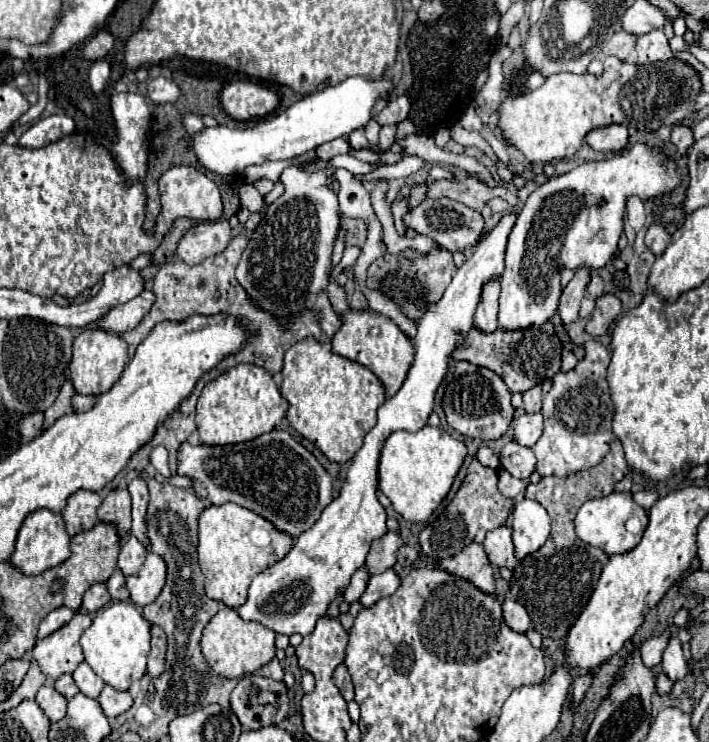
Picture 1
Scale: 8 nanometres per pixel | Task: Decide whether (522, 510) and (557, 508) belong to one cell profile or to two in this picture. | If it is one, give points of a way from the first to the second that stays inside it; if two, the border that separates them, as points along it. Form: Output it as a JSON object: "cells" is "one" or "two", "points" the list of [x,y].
{"cells":"two","points":[[519,561],[528,557],[531,553],[536,553],[545,545],[551,532],[551,522],[547,510],[537,501],[526,498]]}

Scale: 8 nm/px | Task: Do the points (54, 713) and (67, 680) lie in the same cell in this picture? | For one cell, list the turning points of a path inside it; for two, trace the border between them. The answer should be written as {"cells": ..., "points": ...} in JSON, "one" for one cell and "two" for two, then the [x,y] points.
{"cells":"two","points":[[53,681],[55,689],[61,695],[63,695],[65,699],[68,700]]}

